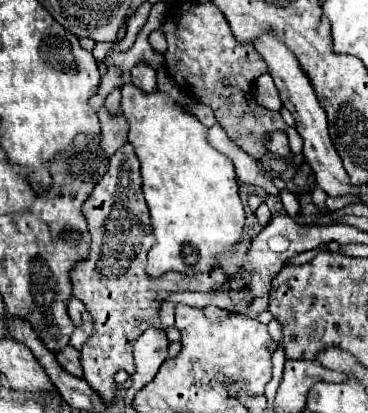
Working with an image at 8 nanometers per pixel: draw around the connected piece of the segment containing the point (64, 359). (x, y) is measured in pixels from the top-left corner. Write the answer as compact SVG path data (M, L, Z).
M67 346L67 350L59 352L57 354L57 360L59 364L73 376L77 378L83 378L83 368L81 368L81 358L79 358L79 352L73 348L73 346Z

